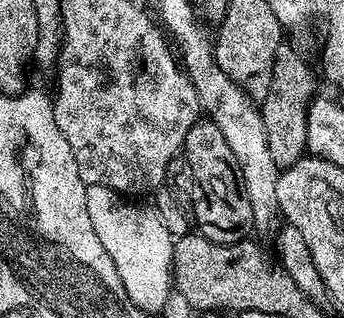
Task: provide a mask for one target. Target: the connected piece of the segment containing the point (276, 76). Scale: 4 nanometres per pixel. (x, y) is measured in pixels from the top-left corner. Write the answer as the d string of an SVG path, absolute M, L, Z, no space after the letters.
M290 44L279 47L273 64L271 90L261 99L261 113L265 136L269 140L269 153L280 168L292 166L307 154L307 109L317 97L318 81L316 67L314 70Z

